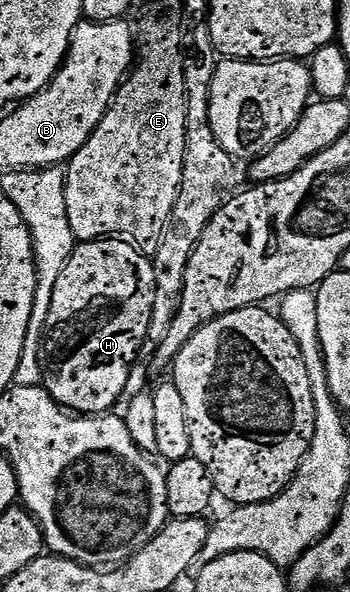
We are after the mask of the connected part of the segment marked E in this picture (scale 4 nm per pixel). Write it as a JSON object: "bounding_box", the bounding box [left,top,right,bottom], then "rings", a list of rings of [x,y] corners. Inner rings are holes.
{"bounding_box":[67,17,189,251],"rings":[[[169,17],[146,19],[145,26],[139,29],[139,45],[145,48],[145,58],[142,61],[140,58],[136,69],[125,78],[105,118],[85,146],[67,162],[67,219],[71,219],[71,231],[78,242],[128,239],[149,251],[161,244],[169,228],[175,199],[179,199],[179,187],[183,183],[189,110],[185,92],[187,57],[181,54],[182,26],[178,25]]]}

